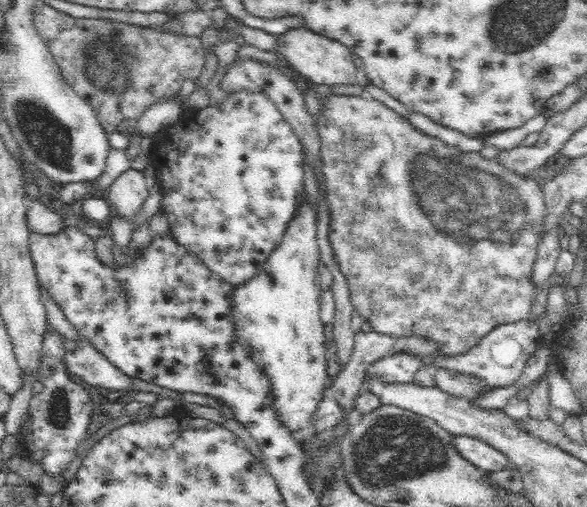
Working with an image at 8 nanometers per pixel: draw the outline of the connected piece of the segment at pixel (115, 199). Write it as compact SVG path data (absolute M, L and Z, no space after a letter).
M133 168L120 174L108 188L108 202L115 207L114 214L125 219L139 213L149 196L149 183L146 173Z

